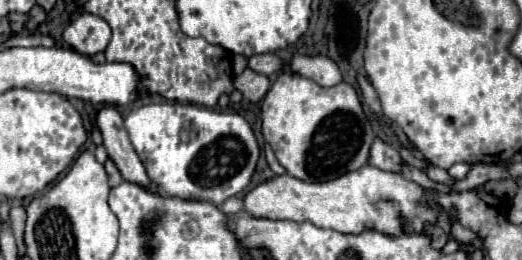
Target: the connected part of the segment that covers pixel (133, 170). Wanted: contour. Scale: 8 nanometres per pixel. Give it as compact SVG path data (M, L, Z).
M107 106L97 114L97 126L101 130L105 150L109 158L115 162L115 166L119 168L121 176L131 184L143 186L149 192L157 192L157 186L149 180L135 148L131 148L127 130L123 128L121 114L115 108Z

